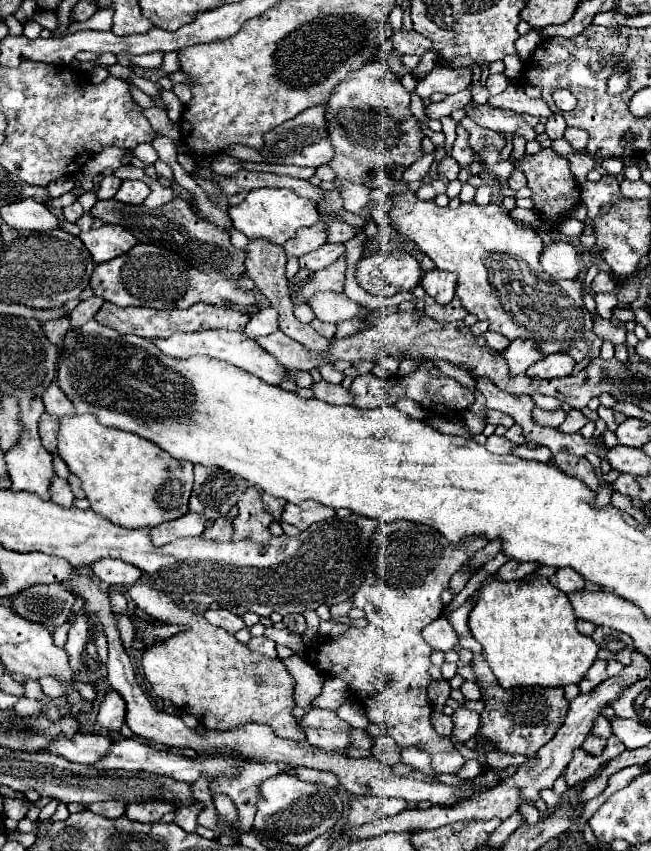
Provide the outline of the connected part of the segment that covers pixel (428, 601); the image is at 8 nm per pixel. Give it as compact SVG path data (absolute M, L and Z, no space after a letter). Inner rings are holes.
M382 523L370 543L374 569L366 575L366 581L354 595L354 607L366 611L368 627L348 629L344 635L324 639L315 651L309 649L307 652L308 662L326 677L345 680L348 671L350 676L347 677L351 679L352 685L349 690L354 693L351 696L359 701L362 696L371 697L384 690L386 685L382 685L380 675L388 673L392 683L386 687L384 695L380 693L376 697L374 709L366 707L366 713L372 721L384 723L386 733L394 737L398 745L418 745L420 749L428 751L432 755L432 769L438 773L456 773L464 765L464 757L454 751L451 741L438 737L430 723L432 709L426 701L426 687L432 681L428 673L432 647L422 639L422 629L440 617L444 609L440 593L448 589L452 575L486 543L486 537L472 535L464 537L462 543L452 545L442 533L420 523ZM370 685L378 686L369 688Z

